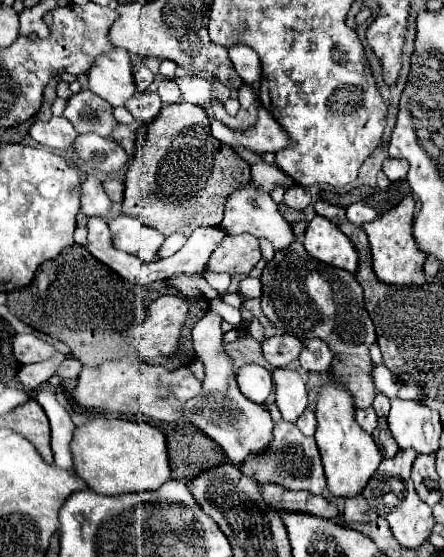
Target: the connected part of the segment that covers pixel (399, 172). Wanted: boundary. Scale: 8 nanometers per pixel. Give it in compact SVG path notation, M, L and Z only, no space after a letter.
M385 157L383 161L383 173L389 177L389 181L399 181L405 179L409 171L409 163L405 159L393 159L393 157Z

